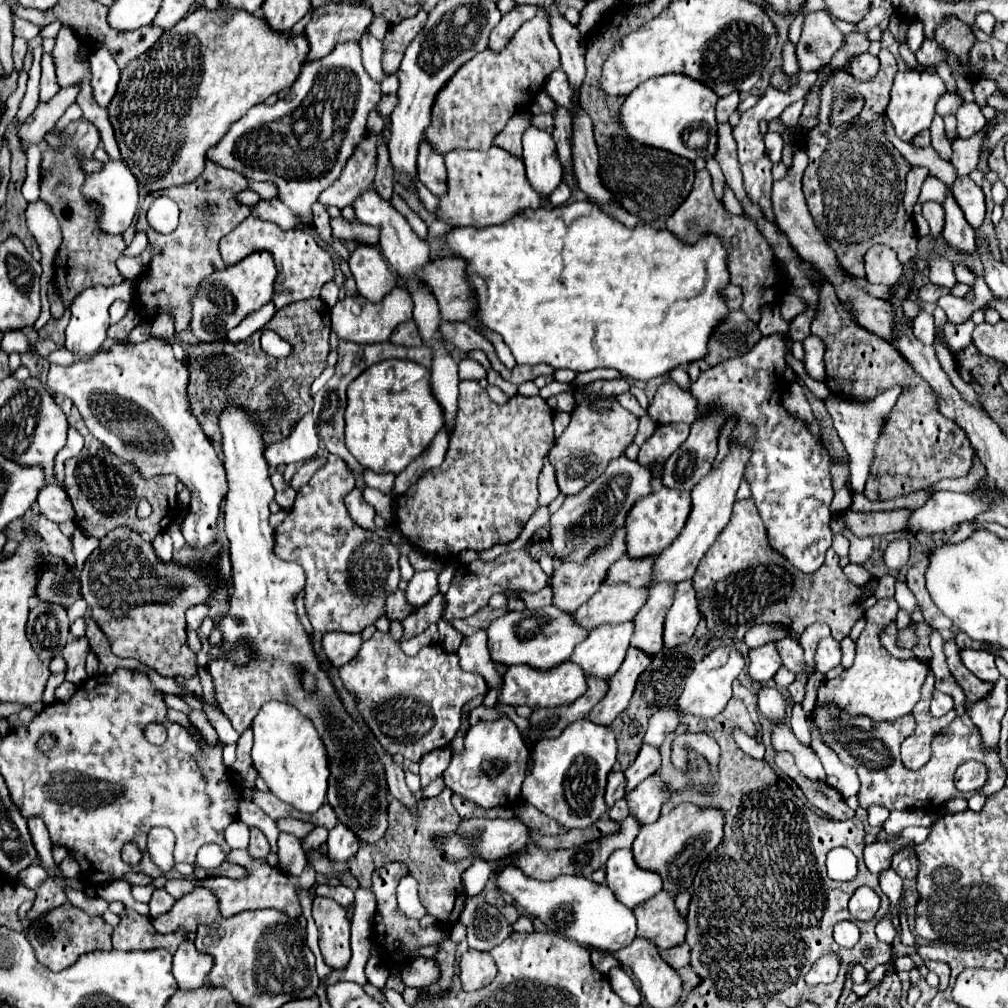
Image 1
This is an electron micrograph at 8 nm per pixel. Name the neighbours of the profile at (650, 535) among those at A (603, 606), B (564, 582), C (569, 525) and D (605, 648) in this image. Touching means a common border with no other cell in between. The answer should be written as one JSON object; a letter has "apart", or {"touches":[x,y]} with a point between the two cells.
{"A":"apart","B":{"touches":[625,538]},"C":{"touches":[633,505]},"D":"apart"}

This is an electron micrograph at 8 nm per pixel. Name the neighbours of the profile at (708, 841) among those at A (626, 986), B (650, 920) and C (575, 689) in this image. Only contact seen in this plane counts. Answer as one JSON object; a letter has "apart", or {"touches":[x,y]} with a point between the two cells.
{"A":"apart","B":{"touches":[669,891]},"C":"apart"}

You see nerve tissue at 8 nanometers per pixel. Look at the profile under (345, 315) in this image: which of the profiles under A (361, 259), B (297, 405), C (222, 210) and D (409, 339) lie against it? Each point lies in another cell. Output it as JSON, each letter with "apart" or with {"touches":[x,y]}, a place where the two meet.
{"A":{"touches":[377,301]},"B":{"touches":[329,320]},"C":"apart","D":{"touches":[397,325]}}

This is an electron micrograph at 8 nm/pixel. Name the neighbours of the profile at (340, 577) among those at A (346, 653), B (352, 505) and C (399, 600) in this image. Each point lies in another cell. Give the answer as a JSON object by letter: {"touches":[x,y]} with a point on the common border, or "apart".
{"A":{"touches":[328,632]},"B":{"touches":[351,517]},"C":{"touches":[387,597]}}

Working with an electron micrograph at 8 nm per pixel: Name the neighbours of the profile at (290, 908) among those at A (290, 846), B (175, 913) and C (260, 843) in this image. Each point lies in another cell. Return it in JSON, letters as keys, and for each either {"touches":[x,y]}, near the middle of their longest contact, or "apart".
{"A":{"touches":[291,875]},"B":{"touches":[216,897]},"C":{"touches":[253,857]}}

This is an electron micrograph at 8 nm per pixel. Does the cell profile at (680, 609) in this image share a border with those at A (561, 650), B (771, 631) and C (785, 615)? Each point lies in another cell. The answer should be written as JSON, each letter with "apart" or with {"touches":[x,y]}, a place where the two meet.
{"A":"apart","B":"apart","C":{"touches":[696,599]}}

